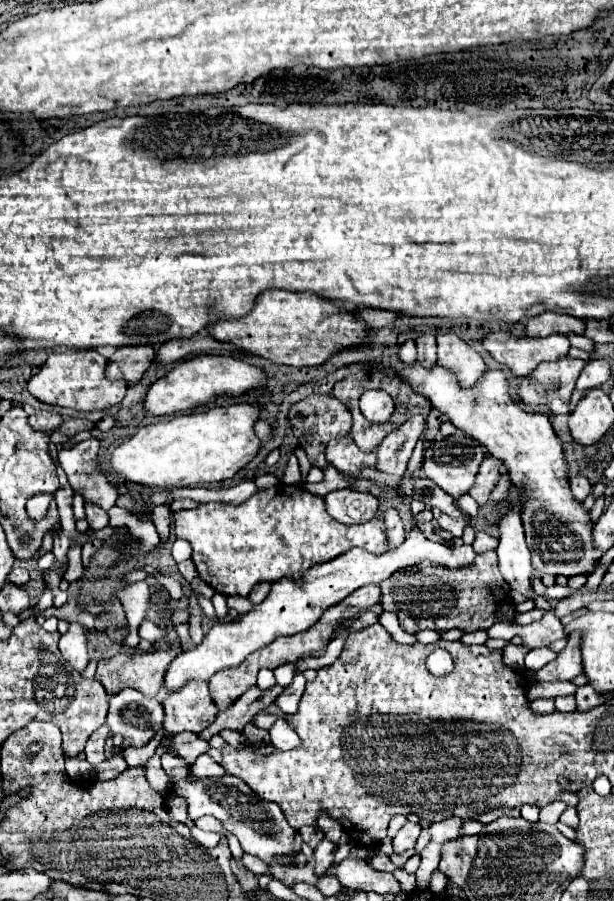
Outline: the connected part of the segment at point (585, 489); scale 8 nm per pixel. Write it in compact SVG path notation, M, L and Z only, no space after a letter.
M574 476L574 478L570 478L570 488L572 488L572 494L574 494L574 498L576 498L578 502L584 502L584 500L588 498L590 490L592 490L590 482L588 482L584 476Z

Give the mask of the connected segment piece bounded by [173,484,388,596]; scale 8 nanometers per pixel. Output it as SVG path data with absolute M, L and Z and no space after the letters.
M286 486L258 490L250 500L242 504L200 504L192 510L173 512L174 531L177 538L188 540L192 547L192 562L194 562L200 578L212 586L216 592L226 596L248 596L254 584L274 582L286 576L298 580L302 572L312 568L314 564L328 562L338 554L348 552L352 546L360 546L372 554L382 554L388 550L386 546L386 530L380 518L358 526L346 526L336 522L324 508L324 500L306 492L300 486Z

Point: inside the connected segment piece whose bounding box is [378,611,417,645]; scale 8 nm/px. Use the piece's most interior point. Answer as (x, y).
(389, 620)

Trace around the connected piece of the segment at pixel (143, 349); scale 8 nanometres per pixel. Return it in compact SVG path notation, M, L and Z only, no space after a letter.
M122 346L110 356L106 378L138 382L150 368L154 356L156 352L152 346Z

